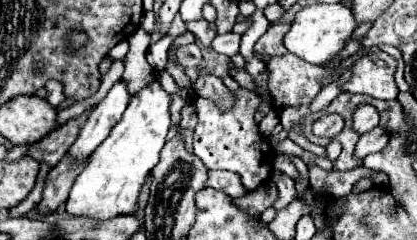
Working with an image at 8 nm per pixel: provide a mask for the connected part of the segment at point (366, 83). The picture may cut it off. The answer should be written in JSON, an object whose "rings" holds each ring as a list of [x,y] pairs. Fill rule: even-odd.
{"rings":[[[369,51],[353,65],[353,77],[343,85],[347,93],[365,93],[377,99],[397,99],[397,61],[385,51]]]}

